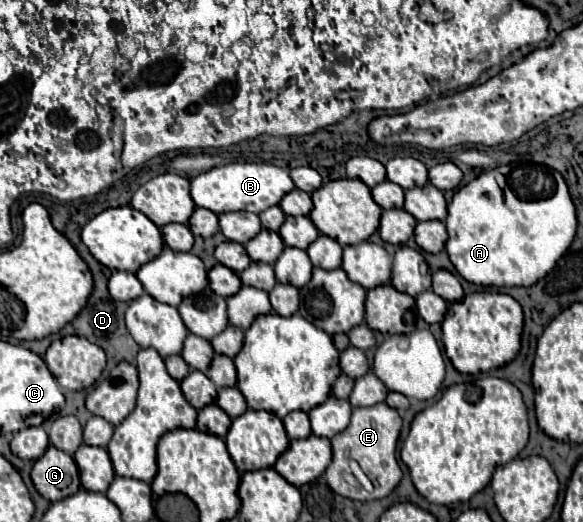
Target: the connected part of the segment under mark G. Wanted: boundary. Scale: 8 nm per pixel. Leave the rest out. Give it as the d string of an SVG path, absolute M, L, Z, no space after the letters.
M50 445L32 467L32 481L38 493L48 501L60 501L80 489L78 467L74 459Z

